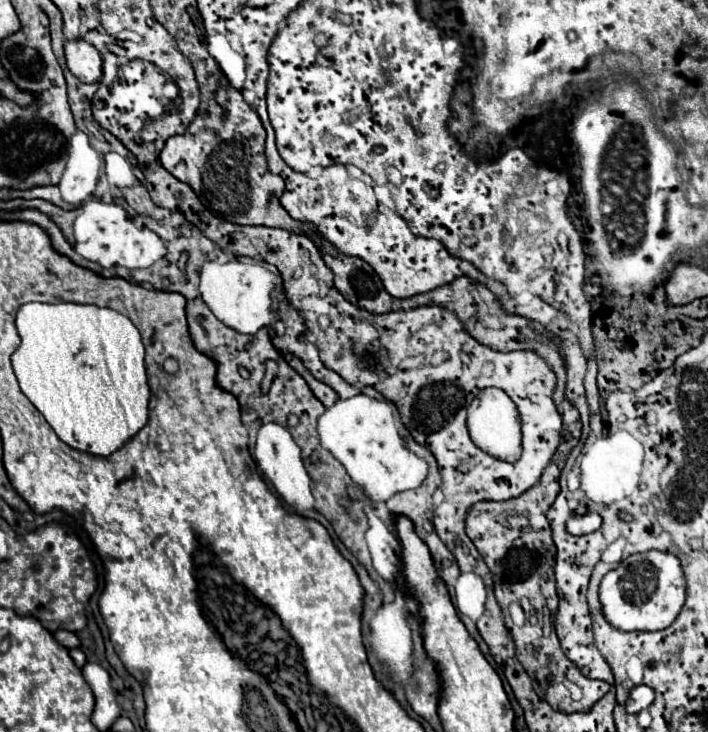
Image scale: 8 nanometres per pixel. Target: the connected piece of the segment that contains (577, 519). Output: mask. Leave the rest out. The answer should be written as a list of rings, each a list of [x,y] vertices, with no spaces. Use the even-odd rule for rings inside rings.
[[[598,513],[596,515],[574,515],[574,517],[570,517],[570,521],[568,521],[568,533],[572,533],[572,535],[586,535],[586,533],[592,533],[592,531],[596,531],[596,529],[600,529],[600,525],[602,525],[602,517],[598,517]]]

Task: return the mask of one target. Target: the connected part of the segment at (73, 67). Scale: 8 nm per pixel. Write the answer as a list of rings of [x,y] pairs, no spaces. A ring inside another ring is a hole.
[[[76,39],[76,41],[64,41],[64,53],[66,53],[66,63],[68,69],[86,83],[92,81],[100,81],[102,77],[102,61],[98,51],[86,43],[84,39]]]

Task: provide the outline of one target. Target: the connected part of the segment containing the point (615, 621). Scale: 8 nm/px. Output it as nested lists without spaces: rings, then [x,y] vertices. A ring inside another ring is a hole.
[[[646,551],[626,557],[600,583],[600,603],[608,623],[622,631],[660,631],[680,613],[686,601],[686,577],[680,559],[664,551]]]

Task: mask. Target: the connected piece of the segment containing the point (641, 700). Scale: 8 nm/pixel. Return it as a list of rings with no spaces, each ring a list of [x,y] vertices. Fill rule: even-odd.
[[[638,685],[630,691],[630,699],[626,703],[626,711],[628,713],[638,713],[646,707],[650,707],[654,701],[654,689],[646,687],[646,685]]]

